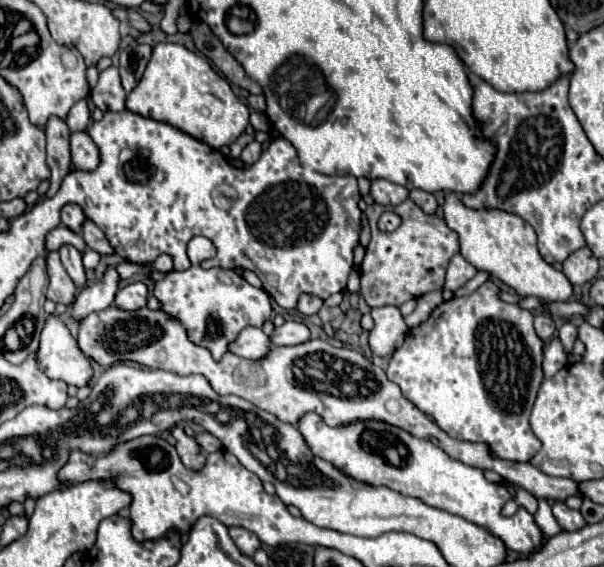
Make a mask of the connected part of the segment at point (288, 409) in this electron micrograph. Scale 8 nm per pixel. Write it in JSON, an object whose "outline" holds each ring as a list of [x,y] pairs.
{"outline":[[[111,304],[109,308],[93,312],[79,322],[77,346],[89,360],[95,360],[105,368],[123,360],[131,360],[147,368],[161,368],[179,376],[201,374],[211,382],[217,394],[241,396],[257,408],[275,414],[281,422],[287,424],[295,424],[305,412],[317,412],[327,424],[349,424],[349,420],[383,420],[407,430],[417,438],[429,440],[451,458],[467,466],[495,470],[501,478],[519,484],[537,498],[555,502],[579,494],[577,482],[569,478],[553,478],[527,462],[523,464],[497,458],[491,454],[489,444],[461,442],[445,436],[445,432],[441,432],[441,428],[437,428],[433,420],[429,420],[419,408],[413,408],[413,404],[409,404],[409,400],[401,396],[397,384],[393,384],[379,366],[375,366],[371,360],[367,360],[355,350],[337,348],[325,340],[307,340],[305,344],[283,348],[275,346],[265,358],[259,360],[247,360],[225,352],[223,358],[215,362],[211,352],[203,346],[193,344],[187,336],[185,326],[167,312],[149,308],[129,312]]]}

